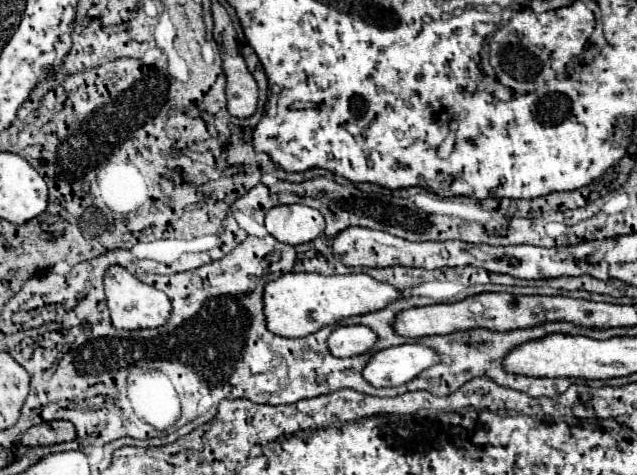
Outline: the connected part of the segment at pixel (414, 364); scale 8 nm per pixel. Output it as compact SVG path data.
M421 343L389 347L371 357L363 369L363 377L373 387L399 387L439 361L441 355Z

